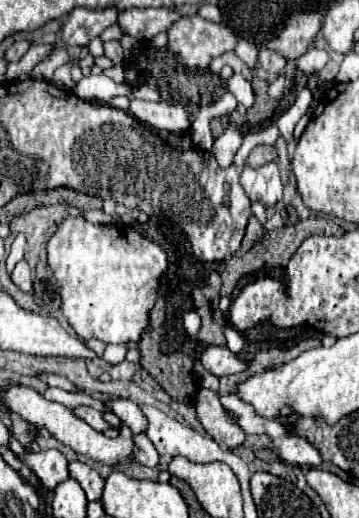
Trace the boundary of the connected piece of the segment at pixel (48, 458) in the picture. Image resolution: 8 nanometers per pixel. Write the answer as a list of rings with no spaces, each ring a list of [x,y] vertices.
[[[48,449],[42,453],[22,453],[20,461],[42,481],[46,489],[54,489],[58,483],[70,477],[68,461],[58,449]]]

